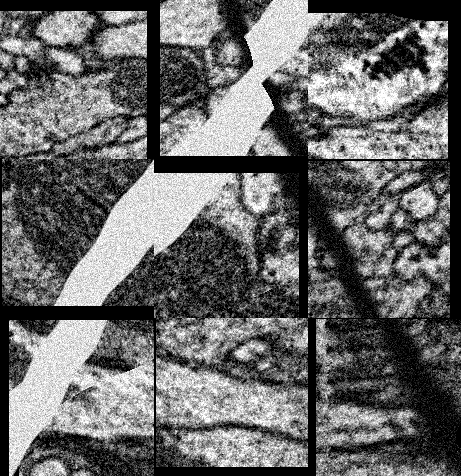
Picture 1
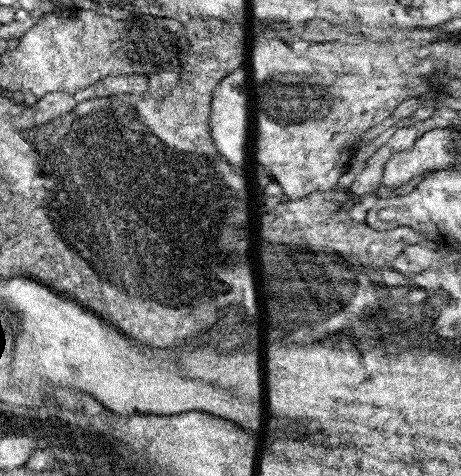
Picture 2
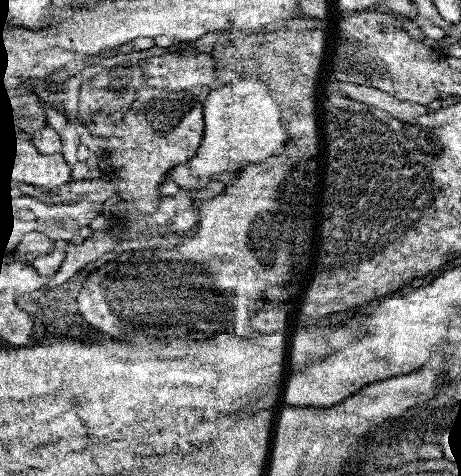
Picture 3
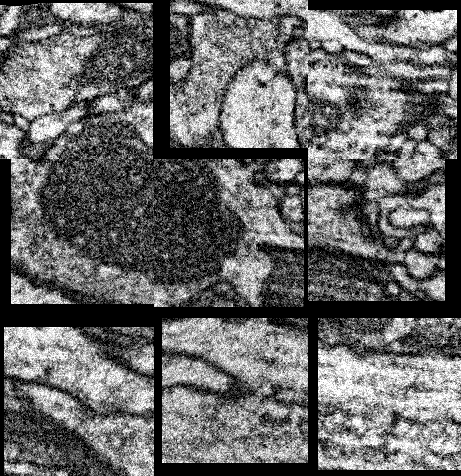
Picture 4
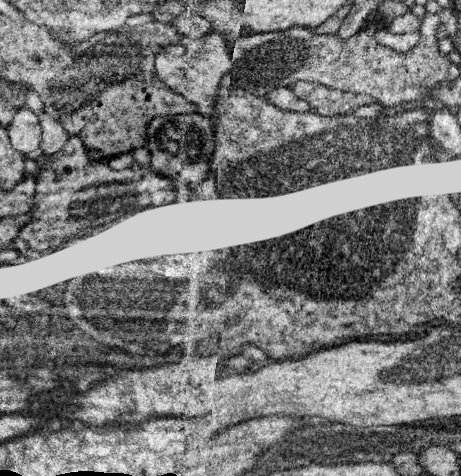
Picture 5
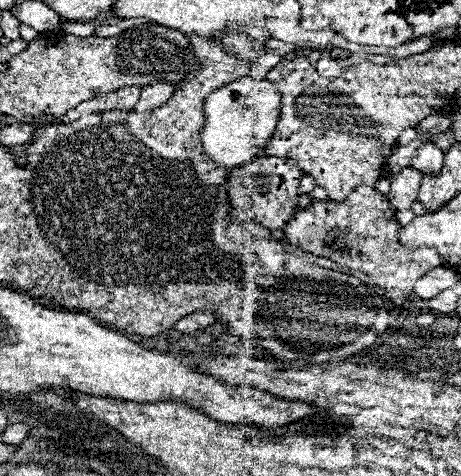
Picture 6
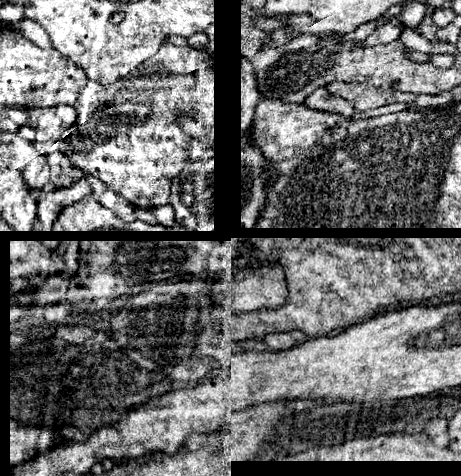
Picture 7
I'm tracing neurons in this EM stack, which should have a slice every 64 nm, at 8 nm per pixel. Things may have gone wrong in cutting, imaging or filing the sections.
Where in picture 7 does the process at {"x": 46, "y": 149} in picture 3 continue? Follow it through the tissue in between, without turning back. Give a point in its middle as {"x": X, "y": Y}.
{"x": 36, "y": 172}

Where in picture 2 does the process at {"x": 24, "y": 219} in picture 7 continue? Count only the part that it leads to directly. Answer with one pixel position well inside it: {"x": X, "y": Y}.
{"x": 453, "y": 148}

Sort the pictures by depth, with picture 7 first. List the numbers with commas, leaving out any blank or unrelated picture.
7, 5, 1, 6, 2, 4, 3

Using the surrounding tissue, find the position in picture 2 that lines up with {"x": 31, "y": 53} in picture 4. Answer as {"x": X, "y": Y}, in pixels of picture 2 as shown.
{"x": 52, "y": 25}

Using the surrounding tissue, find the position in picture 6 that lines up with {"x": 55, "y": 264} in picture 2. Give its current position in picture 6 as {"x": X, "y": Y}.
{"x": 35, "y": 267}

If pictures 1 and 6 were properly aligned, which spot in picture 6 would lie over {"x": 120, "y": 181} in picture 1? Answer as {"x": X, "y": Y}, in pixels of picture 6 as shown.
{"x": 128, "y": 178}

